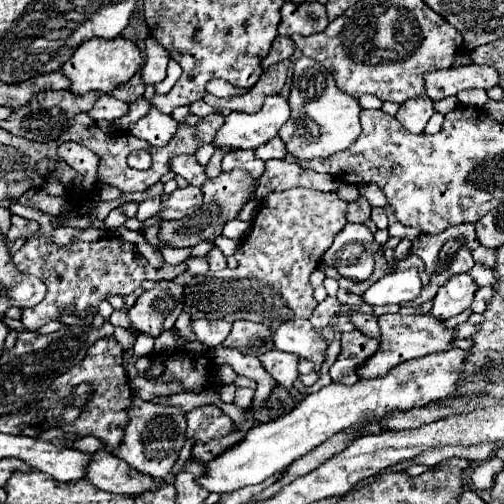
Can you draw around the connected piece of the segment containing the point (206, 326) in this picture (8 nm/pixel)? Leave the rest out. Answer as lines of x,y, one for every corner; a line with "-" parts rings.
193,320
191,328
193,328
195,340
199,344
203,344
205,348
215,348
225,340
231,324
225,320
213,320
213,322
211,320

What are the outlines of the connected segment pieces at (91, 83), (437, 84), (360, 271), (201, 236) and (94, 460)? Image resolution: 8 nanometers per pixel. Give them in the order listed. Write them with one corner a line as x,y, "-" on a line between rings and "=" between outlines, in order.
117,36
113,40
105,40
105,38
87,40
75,50
75,54
63,64
61,70
71,80
71,90
75,94
85,94
91,90
111,92
113,88
129,82
131,76
139,72
141,66
143,66
143,58
141,58
141,50
137,48
137,44
127,38
=
479,64
425,74
425,88
431,100
455,96
461,88
489,90
493,86
499,86
499,82
501,82
501,74
495,68
479,66
=
345,224
345,228
335,236
329,250
323,254
321,264
333,266
341,276
351,280
367,280
373,274
375,252
379,244
365,224
=
233,170
229,174
223,172
219,178
213,178
209,180
209,184
203,186
203,192
207,192
207,204
201,206
195,214
185,216
181,220
163,220
159,226
157,238
171,248
189,248
205,240
213,242
221,234
223,226
229,220
233,220
237,212
245,206
249,198
249,188
255,188
255,180
247,172
241,172
241,170
=
105,450
91,454
85,478
99,490
131,496
137,496
137,492
147,492
149,488
153,488
153,484
157,484
157,480
153,480
151,476
141,476
139,472
133,472
133,468
125,464
125,460

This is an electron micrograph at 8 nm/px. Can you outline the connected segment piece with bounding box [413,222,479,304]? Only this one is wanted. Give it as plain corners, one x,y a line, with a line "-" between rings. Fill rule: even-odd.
471,222
447,228
441,234
435,236
419,236
413,240
413,252
425,262
425,272
429,274
429,284
423,288
421,296
417,298
417,304
423,304
427,300
431,300
437,294
437,288
441,288
441,284
445,284
451,276
467,272
475,262
471,258
471,252
479,246
479,240
475,236
475,226

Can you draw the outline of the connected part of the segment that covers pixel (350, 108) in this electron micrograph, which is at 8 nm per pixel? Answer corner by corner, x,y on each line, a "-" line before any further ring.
299,58
293,72
293,84
289,94
291,118
281,126
281,140
287,146
287,152
299,160
327,158
335,152
347,150
361,134
359,112
361,106
357,98
341,92
335,84
335,78
327,68
311,58

